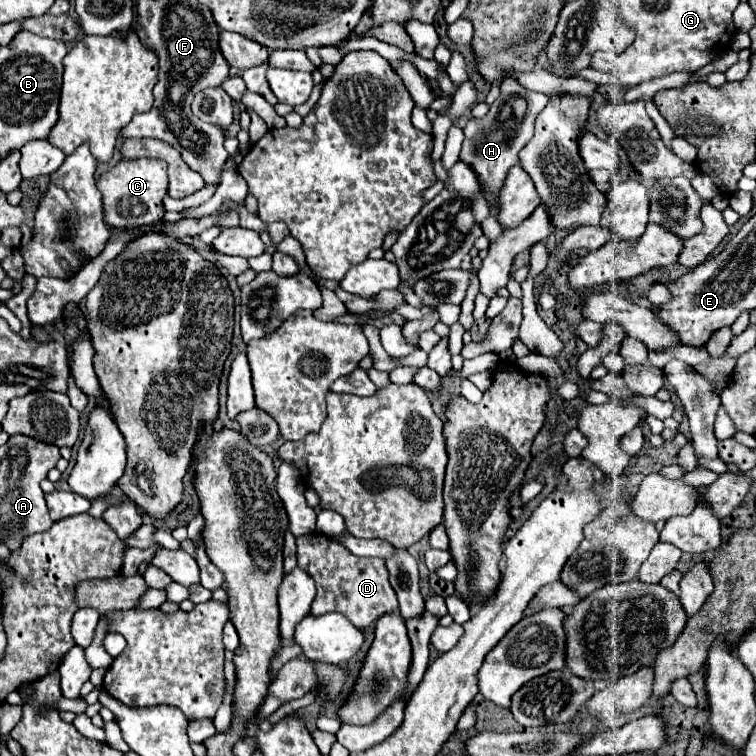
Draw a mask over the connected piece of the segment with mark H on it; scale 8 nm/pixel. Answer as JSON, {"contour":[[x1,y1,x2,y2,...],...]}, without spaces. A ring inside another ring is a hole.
{"contour":[[506,77,504,83,500,85,500,99,496,99,496,103,490,105,490,111,484,119,470,119,464,127,464,143,462,143,462,153,460,159,464,159,466,163,472,163,472,167,476,167,476,173,484,179,484,183,488,183,488,195,492,195,492,203,494,203,494,211,492,215,498,213,498,189,502,187,502,181,508,173,508,169,512,165,518,163,518,153,520,149,532,139,534,135,534,121,538,117,538,113,548,105,548,97,544,93,536,93,530,91,526,87,522,87,516,79],[510,97,524,97,528,107,524,115,514,115,514,109,510,107]]}

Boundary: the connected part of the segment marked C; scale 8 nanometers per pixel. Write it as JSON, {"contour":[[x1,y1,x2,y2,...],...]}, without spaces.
{"contour":[[138,159,138,161,120,161,110,171,100,175,96,181,98,191,102,193,104,221,110,227,128,227,154,223,164,217,162,199,168,189,166,167,158,159]]}

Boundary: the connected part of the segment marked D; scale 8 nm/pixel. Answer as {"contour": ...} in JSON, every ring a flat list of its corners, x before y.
{"contour":[[310,533,296,539,297,566,315,581,316,599,310,613,320,617,330,611,344,613,356,627,364,629,380,615,398,611,396,591,388,581,388,569,382,559,356,557,342,543,328,539,324,533]]}

